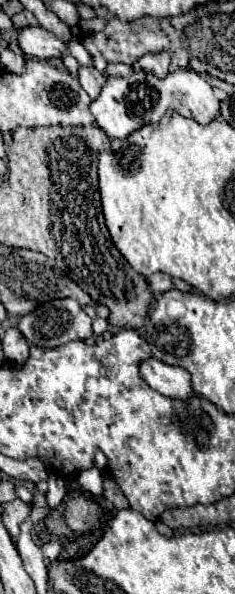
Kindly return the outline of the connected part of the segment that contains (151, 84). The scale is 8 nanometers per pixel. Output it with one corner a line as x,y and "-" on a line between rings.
173,68
165,78
157,78
151,72
145,78
135,78
135,72
127,78
109,76
101,88
101,94
91,102
95,122
109,138
127,138
141,126
159,122
169,108
199,124
207,124
219,116
219,100
213,96
211,86
191,68

